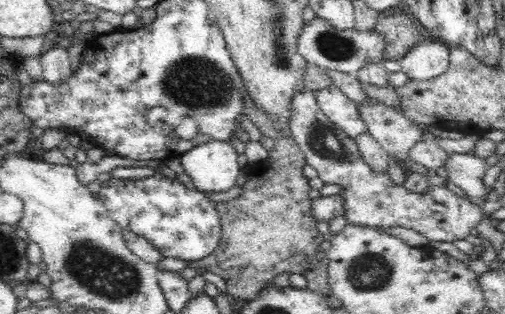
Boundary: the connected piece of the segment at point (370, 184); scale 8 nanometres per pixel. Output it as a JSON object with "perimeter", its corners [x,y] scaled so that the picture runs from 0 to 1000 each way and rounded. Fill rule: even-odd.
{"perimeter":[[[600,283],[588,293],[576,325],[576,376],[574,376],[574,424],[578,443],[590,459],[590,468],[604,494],[608,525],[620,532],[630,564],[646,586],[665,586],[673,592],[673,624],[679,631],[679,694],[695,717],[713,717],[739,729],[758,729],[766,736],[778,723],[798,723],[820,732],[850,761],[850,771],[889,771],[901,774],[901,764],[919,764],[921,755],[933,748],[933,732],[945,729],[958,691],[958,640],[949,637],[945,646],[931,643],[923,631],[913,631],[893,611],[883,592],[851,589],[838,615],[812,611],[802,592],[780,586],[770,564],[770,548],[741,548],[719,506],[719,494],[711,484],[705,443],[683,427],[677,408],[663,404],[655,395],[646,363],[634,347],[628,331],[626,290]]]}

